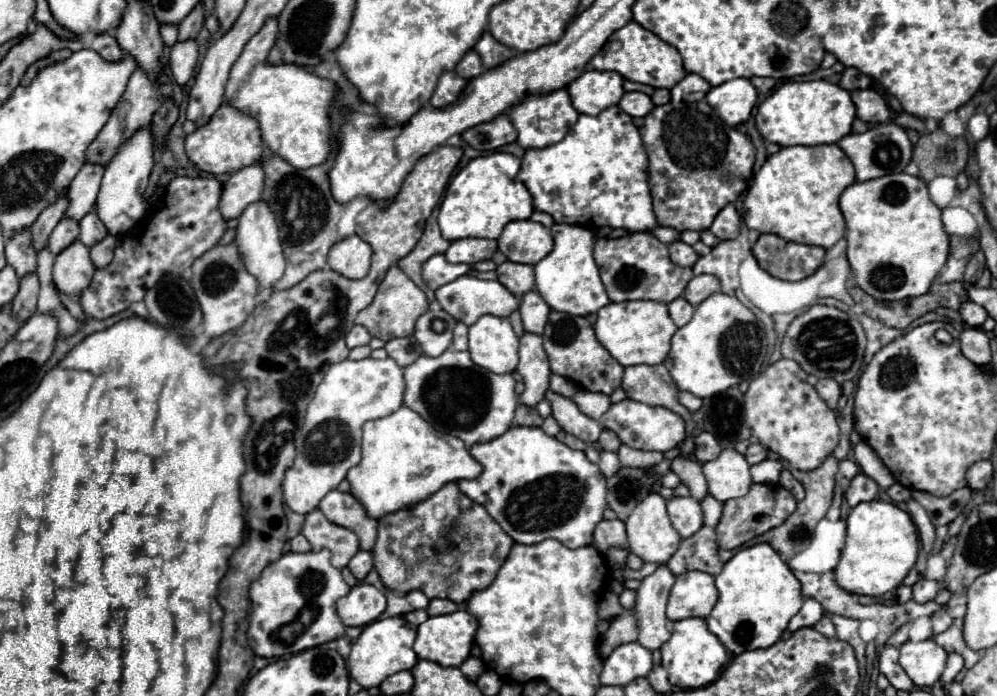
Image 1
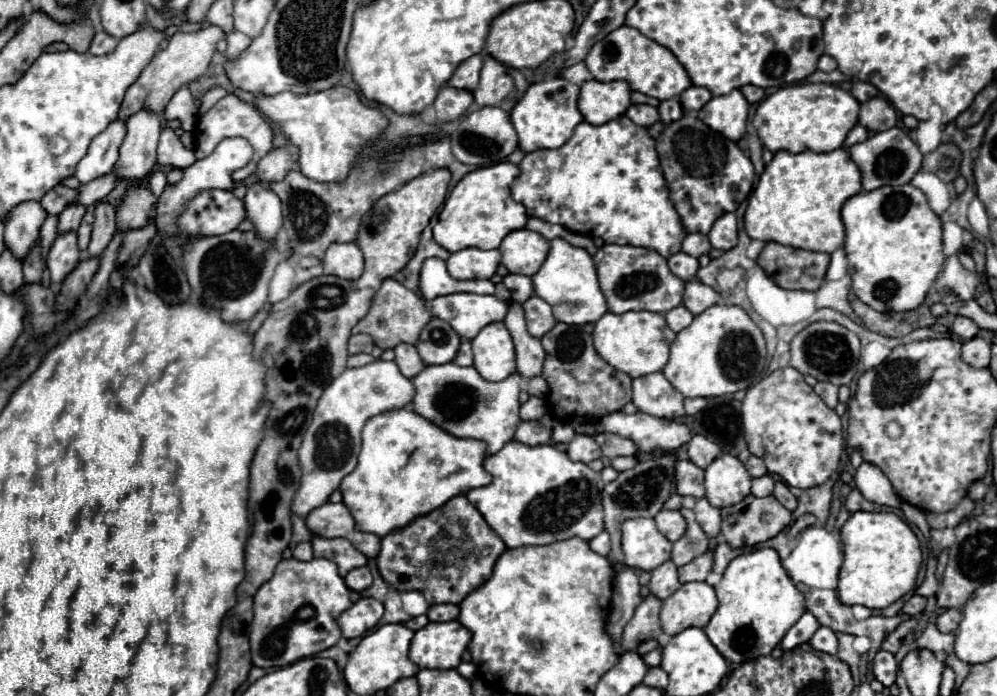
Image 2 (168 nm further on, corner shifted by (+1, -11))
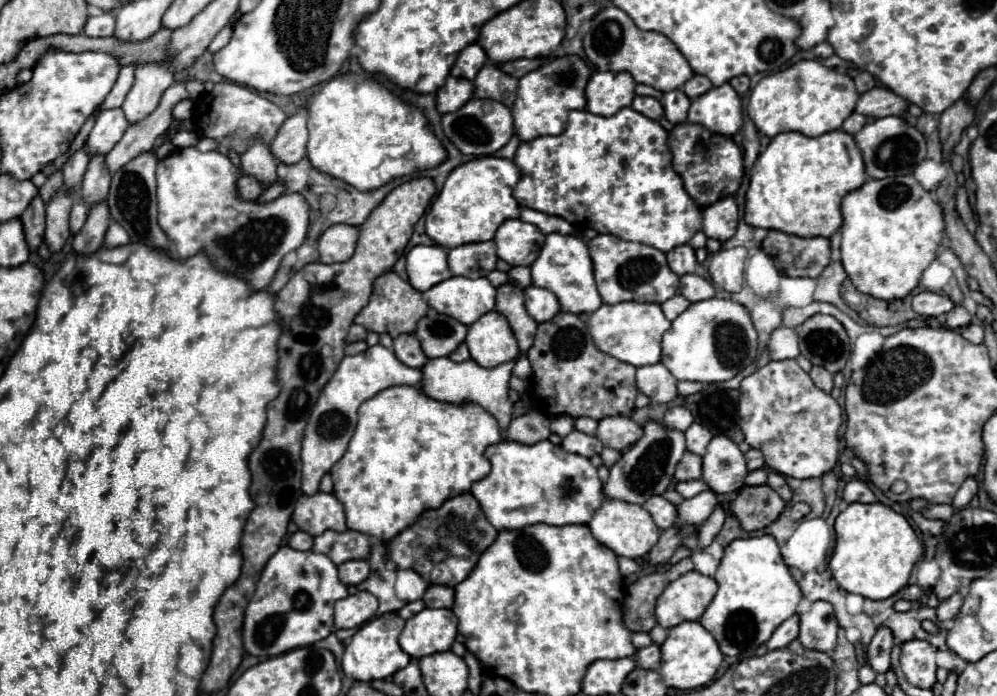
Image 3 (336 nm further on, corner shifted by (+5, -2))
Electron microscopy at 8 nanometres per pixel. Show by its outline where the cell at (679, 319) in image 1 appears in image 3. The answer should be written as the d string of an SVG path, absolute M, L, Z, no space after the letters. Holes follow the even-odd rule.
M676 294L676 296L672 296L670 300L666 300L666 302L662 304L662 312L664 312L664 316L666 316L668 320L674 320L674 318L680 316L688 306L690 306L690 302L688 302L682 294Z

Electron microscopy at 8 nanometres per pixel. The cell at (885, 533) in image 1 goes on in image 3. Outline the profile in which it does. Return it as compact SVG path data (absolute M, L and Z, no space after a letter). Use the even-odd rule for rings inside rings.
M880 502L850 504L836 518L834 530L836 546L828 564L832 578L842 590L860 594L870 600L886 600L904 588L914 564L922 556L922 544L908 520Z

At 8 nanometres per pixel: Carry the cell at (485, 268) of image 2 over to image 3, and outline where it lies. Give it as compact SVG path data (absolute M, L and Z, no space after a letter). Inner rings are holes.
M474 242L462 244L448 250L448 266L454 276L480 278L488 276L496 268L496 244L490 242Z

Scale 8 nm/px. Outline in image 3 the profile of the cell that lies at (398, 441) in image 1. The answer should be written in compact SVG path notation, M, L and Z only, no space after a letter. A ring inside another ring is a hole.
M392 386L366 400L358 408L358 426L342 460L330 470L334 494L344 504L346 524L368 536L392 540L408 528L424 510L442 506L444 500L464 494L470 486L490 474L490 462L484 450L502 440L502 432L494 416L476 404L446 404L432 400L418 386Z

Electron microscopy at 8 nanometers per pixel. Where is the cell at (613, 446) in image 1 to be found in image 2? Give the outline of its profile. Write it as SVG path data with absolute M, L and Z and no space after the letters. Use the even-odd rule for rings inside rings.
M598 433L594 439L600 445L602 455L606 459L612 459L612 457L618 457L618 455L634 457L638 453L638 449L636 449L632 439L626 439L626 437L614 435L614 433Z

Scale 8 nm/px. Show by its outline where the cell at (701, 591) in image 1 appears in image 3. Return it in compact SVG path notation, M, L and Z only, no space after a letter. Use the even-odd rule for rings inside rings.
M686 572L666 586L656 602L656 620L662 628L674 628L686 620L698 620L712 602L718 584L700 572Z

